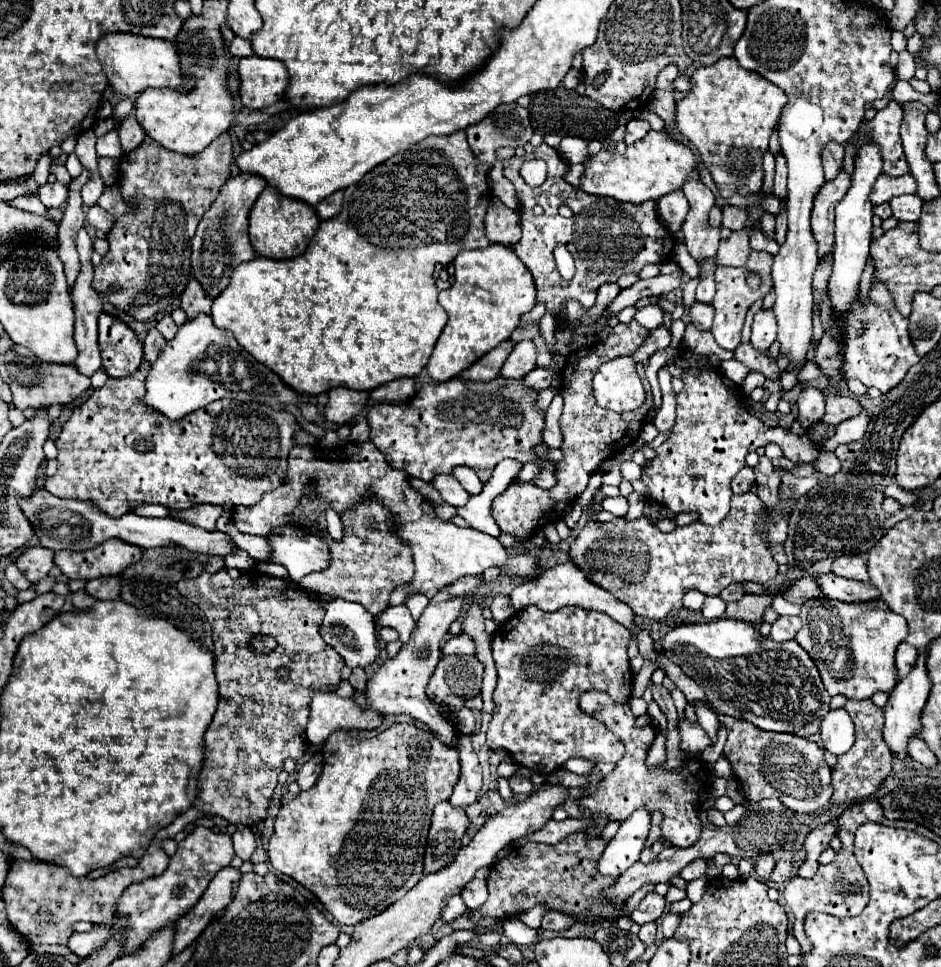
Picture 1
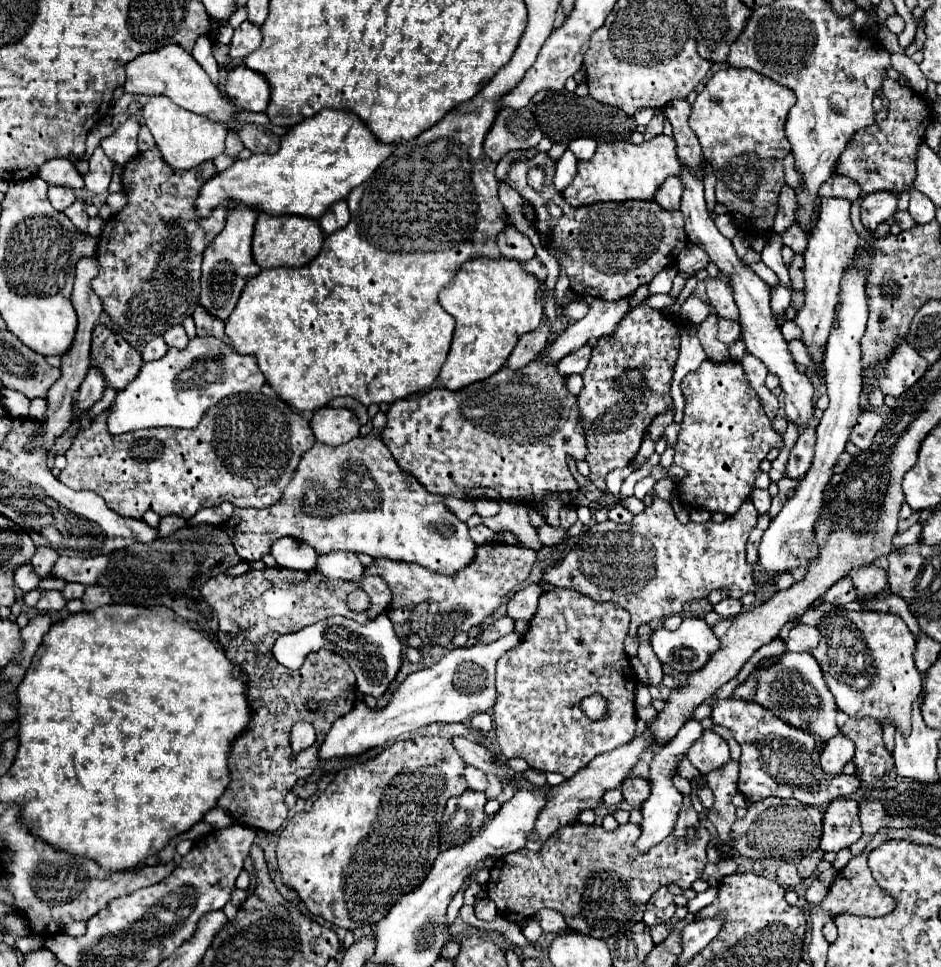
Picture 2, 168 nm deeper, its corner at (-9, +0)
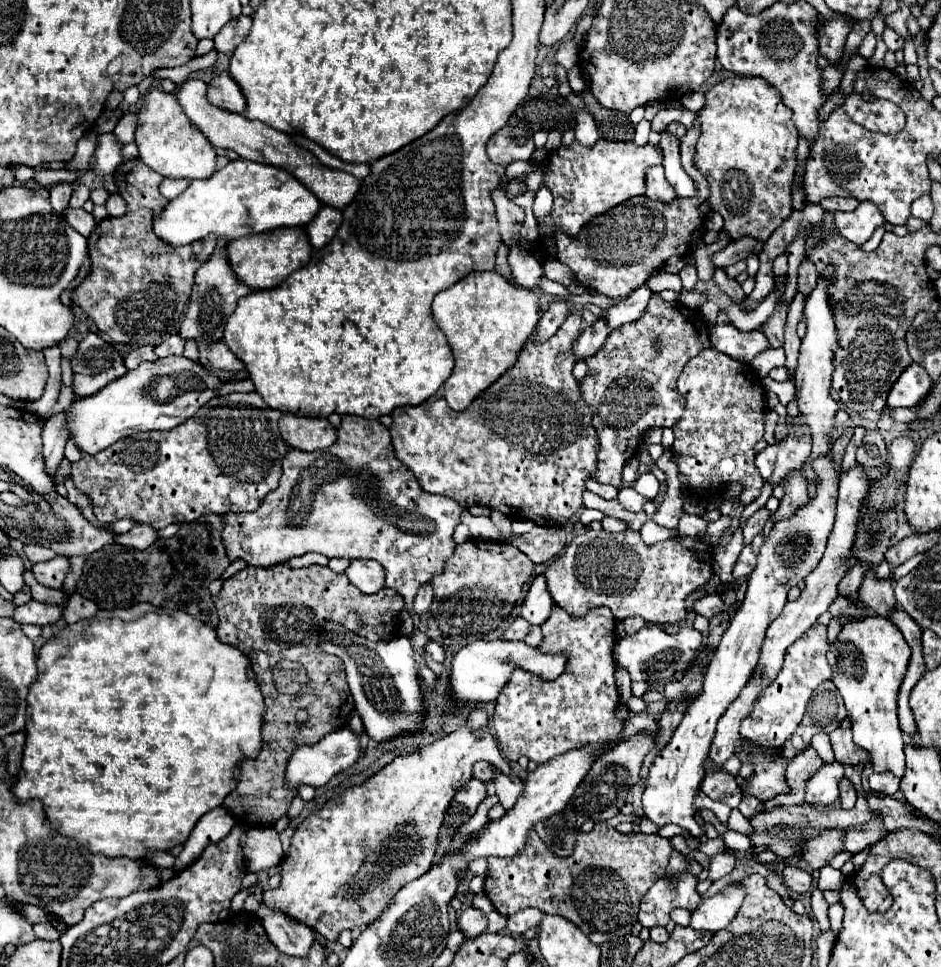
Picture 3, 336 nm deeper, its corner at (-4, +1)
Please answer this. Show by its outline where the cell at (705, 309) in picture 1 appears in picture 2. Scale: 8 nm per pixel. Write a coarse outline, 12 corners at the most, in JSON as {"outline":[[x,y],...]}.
{"outline":[[717,320],[717,338],[731,344],[739,338],[739,322]]}

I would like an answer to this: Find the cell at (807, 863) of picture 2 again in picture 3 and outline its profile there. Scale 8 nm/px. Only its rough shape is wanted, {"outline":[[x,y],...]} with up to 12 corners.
{"outline":[[824,829],[804,849],[812,869],[842,851],[846,829]]}

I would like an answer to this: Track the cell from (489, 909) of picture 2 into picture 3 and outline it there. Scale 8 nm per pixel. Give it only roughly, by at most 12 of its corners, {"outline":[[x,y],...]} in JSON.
{"outline":[[474,907],[464,909],[458,931],[466,939],[480,937],[488,927],[486,915]]}

